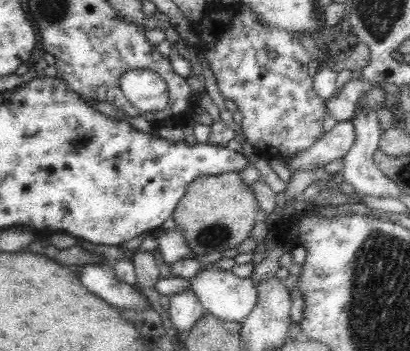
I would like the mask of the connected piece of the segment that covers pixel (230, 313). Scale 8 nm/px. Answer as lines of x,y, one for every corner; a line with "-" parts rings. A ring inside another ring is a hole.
206,267
192,281
192,291
197,296
199,303
206,313
228,323
242,322
250,316
258,302
258,287
248,278
237,278
230,271
218,271
218,269
206,269

